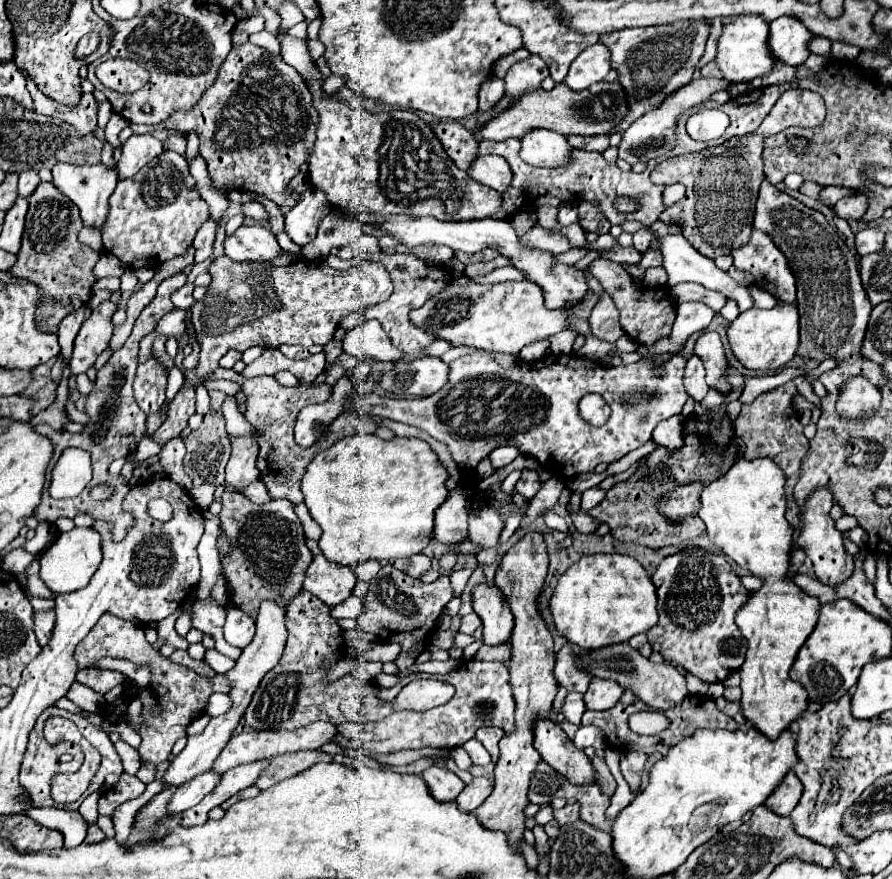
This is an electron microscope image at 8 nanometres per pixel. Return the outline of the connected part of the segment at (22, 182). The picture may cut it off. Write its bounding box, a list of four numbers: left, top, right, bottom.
[18,170,40,198]

